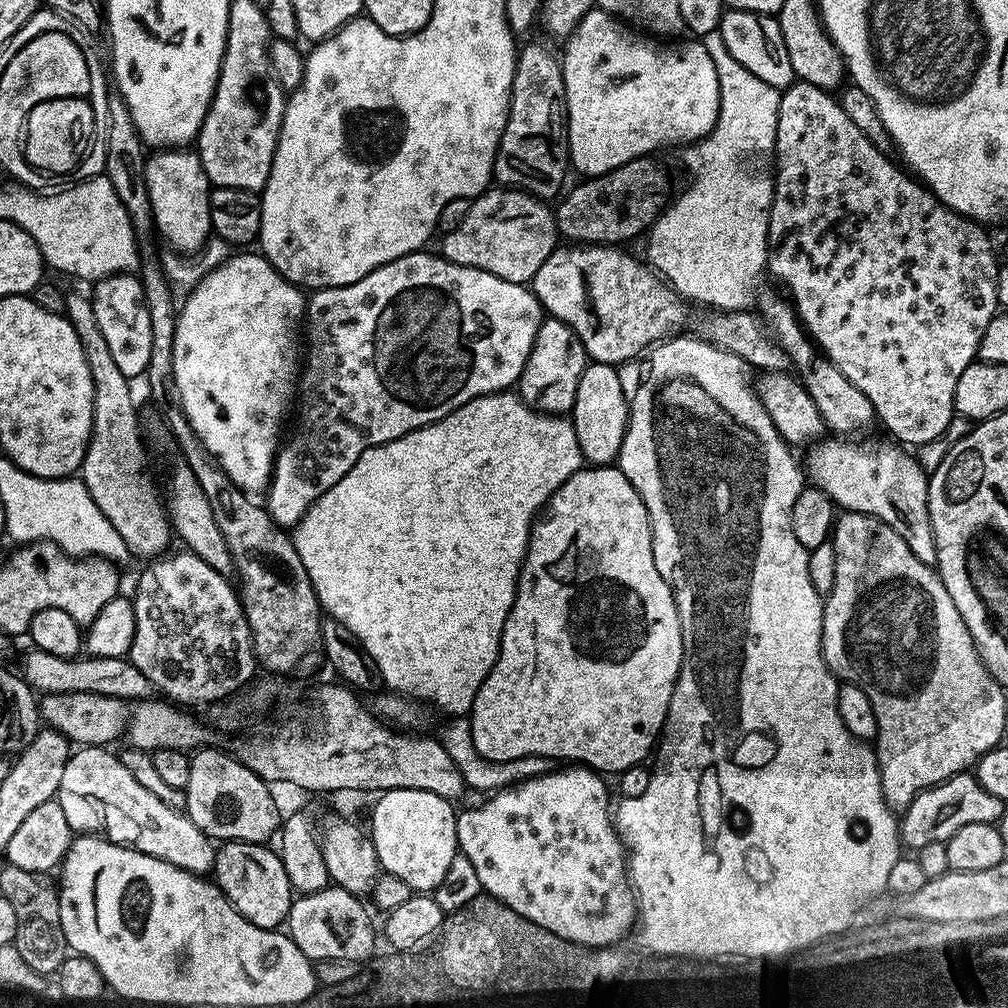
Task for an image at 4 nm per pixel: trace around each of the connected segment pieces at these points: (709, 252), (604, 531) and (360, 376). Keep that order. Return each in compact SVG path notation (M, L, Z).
M719 31L703 37L702 42L712 55L714 70L718 74L720 113L710 135L683 149L684 168L692 175L692 181L688 184L688 192L680 197L677 195L648 229L646 260L685 301L697 300L700 304L709 304L707 307L712 310L748 310L757 303L762 291L760 275L765 275L768 267L768 219L774 187L773 177L755 168L751 160L763 152L771 153L776 147L781 89L766 86L766 82L762 82L762 78L754 78L742 62L734 62Z
M581 466L548 499L546 507L533 523L528 553L524 556L524 565L520 567L514 606L502 630L500 653L472 703L470 719L474 746L482 758L494 762L510 762L514 758L527 756L548 756L553 762L575 762L601 774L619 774L630 766L644 764L647 756L649 759L653 755L663 733L683 657L682 626L676 599L662 574L658 574L658 566L654 566L652 523L638 490L634 490L630 478L626 478L618 466Z
M428 250L406 254L394 262L374 269L370 274L366 274L366 278L353 284L313 291L306 300L306 363L298 380L300 425L297 426L292 441L289 444L287 441L277 451L272 479L266 489L266 507L274 522L285 530L299 524L313 502L322 494L326 494L326 490L330 490L334 482L341 480L367 448L397 440L414 430L426 427L427 424L438 422L446 418L446 414L458 410L458 406L477 400L480 396L511 389L519 381L522 370L530 358L530 350L534 346L541 319L540 299L533 294L531 287L506 282L506 278L498 278L486 270L458 266L444 259L443 255L431 256Z

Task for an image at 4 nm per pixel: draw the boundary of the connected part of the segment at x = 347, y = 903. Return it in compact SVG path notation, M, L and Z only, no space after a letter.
M329 886L321 892L315 892L309 896L297 895L292 901L292 909L288 912L286 921L287 935L298 946L298 950L302 950L302 954L306 954L308 959L315 962L322 958L346 958L347 960L355 960L364 962L369 959L376 951L376 936L378 940L378 932L372 929L372 920L368 917L366 909L360 905L361 897L359 895L347 892L345 888L337 888Z

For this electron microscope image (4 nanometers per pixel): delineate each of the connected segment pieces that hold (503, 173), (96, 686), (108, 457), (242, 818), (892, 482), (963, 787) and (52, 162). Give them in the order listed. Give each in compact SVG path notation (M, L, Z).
M528 44L525 48L523 45L516 58L508 121L498 133L496 161L491 173L497 185L529 192L532 196L549 198L548 196L554 195L556 191L559 193L565 187L564 175L567 172L570 172L570 161L568 158L568 107L564 89L564 69L557 53L555 56L546 45Z
M32 650L24 660L22 676L28 681L29 688L40 694L106 694L110 698L118 698L125 702L153 699L156 694L150 678L146 678L146 674L142 674L142 670L138 670L138 666L134 666L131 659L122 656L102 658L81 654L67 660L58 654Z
M87 295L68 296L68 321L82 342L86 354L86 366L90 366L90 378L94 382L94 406L92 407L92 439L78 476L83 480L98 509L118 530L129 553L144 558L156 558L165 551L170 537L170 521L165 505L156 497L156 484L148 469L148 452L140 437L140 420L136 417L136 400L132 397L130 377L118 370L114 357L98 330L98 318L94 318L94 306Z
M201 747L191 753L190 762L190 782L186 782L184 787L184 808L186 814L207 836L211 836L213 841L227 842L230 840L241 840L251 844L269 843L268 839L277 835L282 824L280 808L276 805L276 800L272 797L269 781L263 780L254 770L250 770L243 764L242 760L235 755L227 756L224 752L219 752L216 748Z
M824 438L811 445L806 452L808 455L807 479L815 487L821 488L832 499L832 503L837 509L844 512L861 512L889 524L900 535L902 542L906 542L906 546L910 546L910 550L914 550L914 558L918 558L923 564L935 565L936 543L928 509L929 473L922 470L915 455L908 453L907 456L904 453L907 451L899 443L888 438L883 438L884 440L864 439L868 438Z
M965 770L941 784L935 784L933 788L919 792L910 806L903 809L898 829L903 847L918 850L929 842L946 842L954 834L954 830L962 830L962 826L970 826L970 822L996 824L1005 812L1003 802L994 798L994 794L990 794L990 790L986 790L971 771Z
M83 96L70 98L54 98L46 102L38 102L30 110L24 122L24 139L22 147L29 164L41 174L48 172L72 172L76 163L84 156L92 135L98 132L98 112L88 105Z

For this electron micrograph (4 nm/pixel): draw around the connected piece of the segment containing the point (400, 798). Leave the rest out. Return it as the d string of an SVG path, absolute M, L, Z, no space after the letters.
M390 790L379 797L380 800L372 808L372 828L370 835L374 842L376 857L385 872L396 875L410 886L413 893L428 894L435 890L442 878L446 878L446 870L450 870L450 862L458 854L456 847L456 814L453 801L438 798L438 794L430 794L426 790Z

